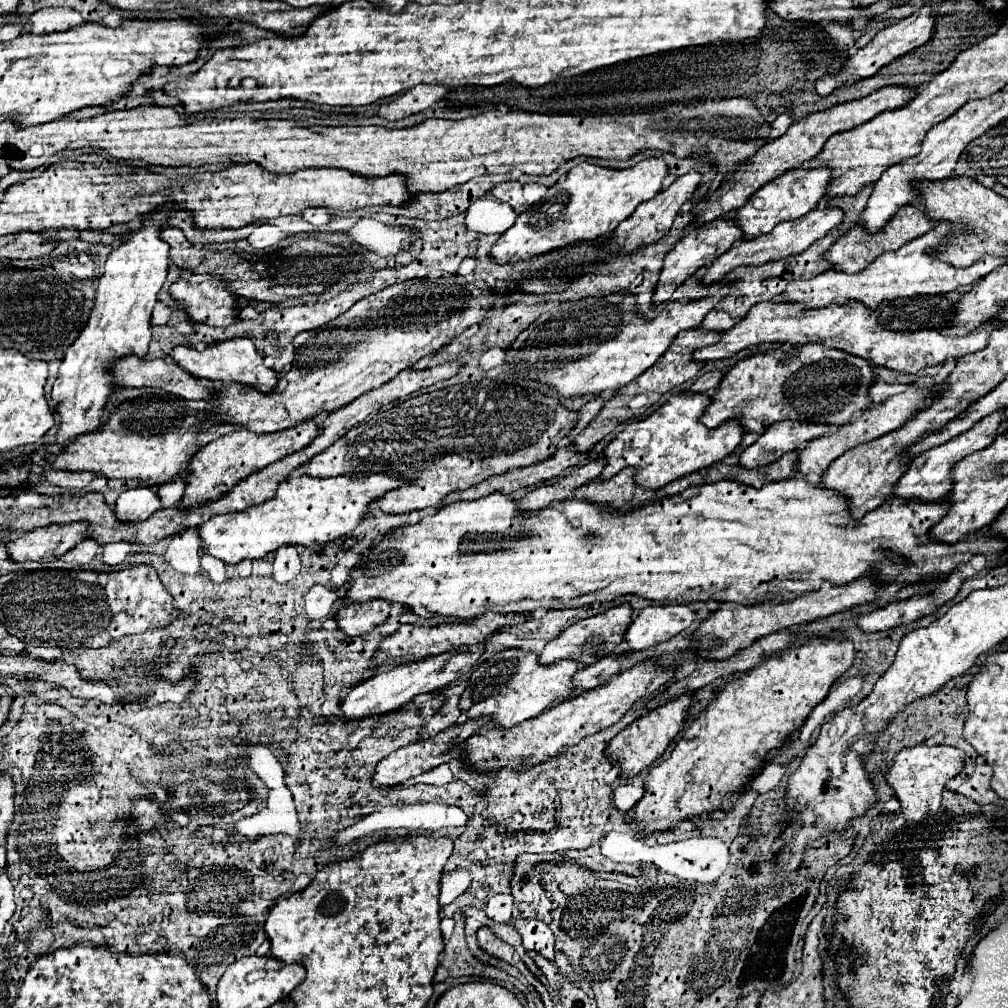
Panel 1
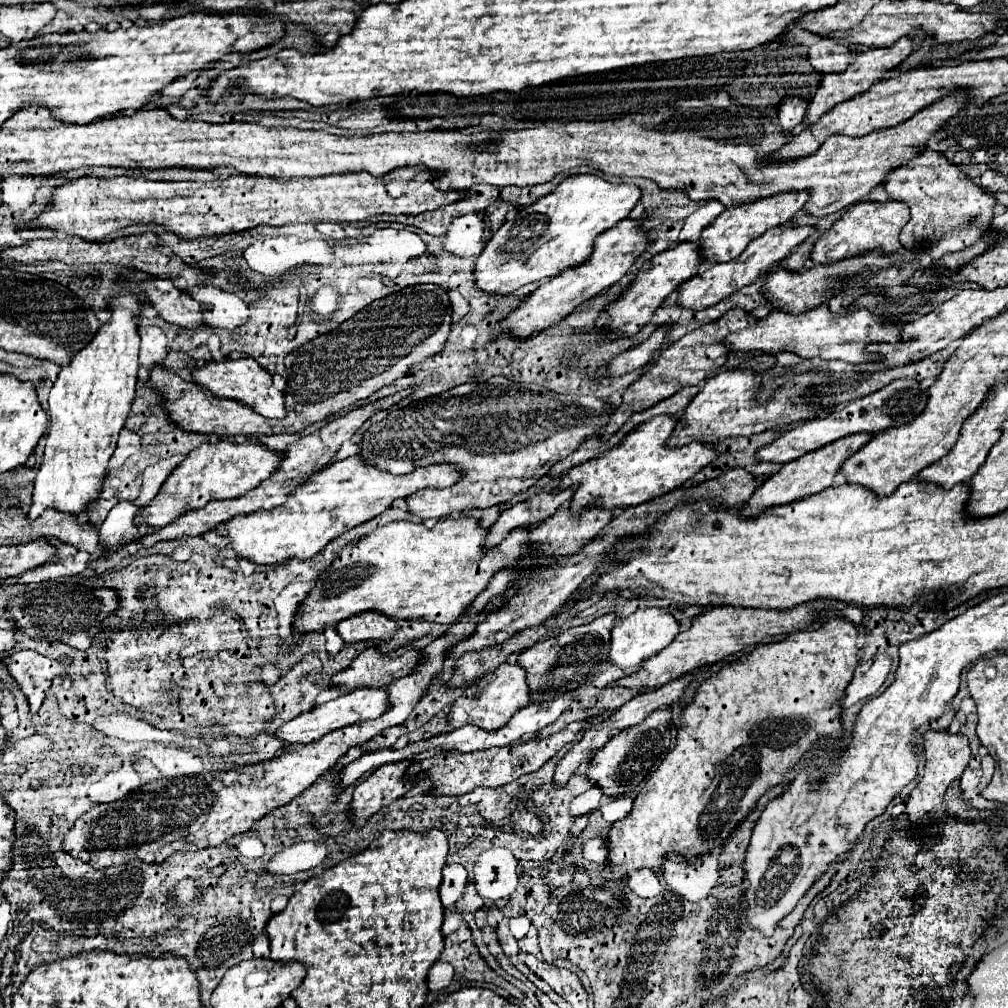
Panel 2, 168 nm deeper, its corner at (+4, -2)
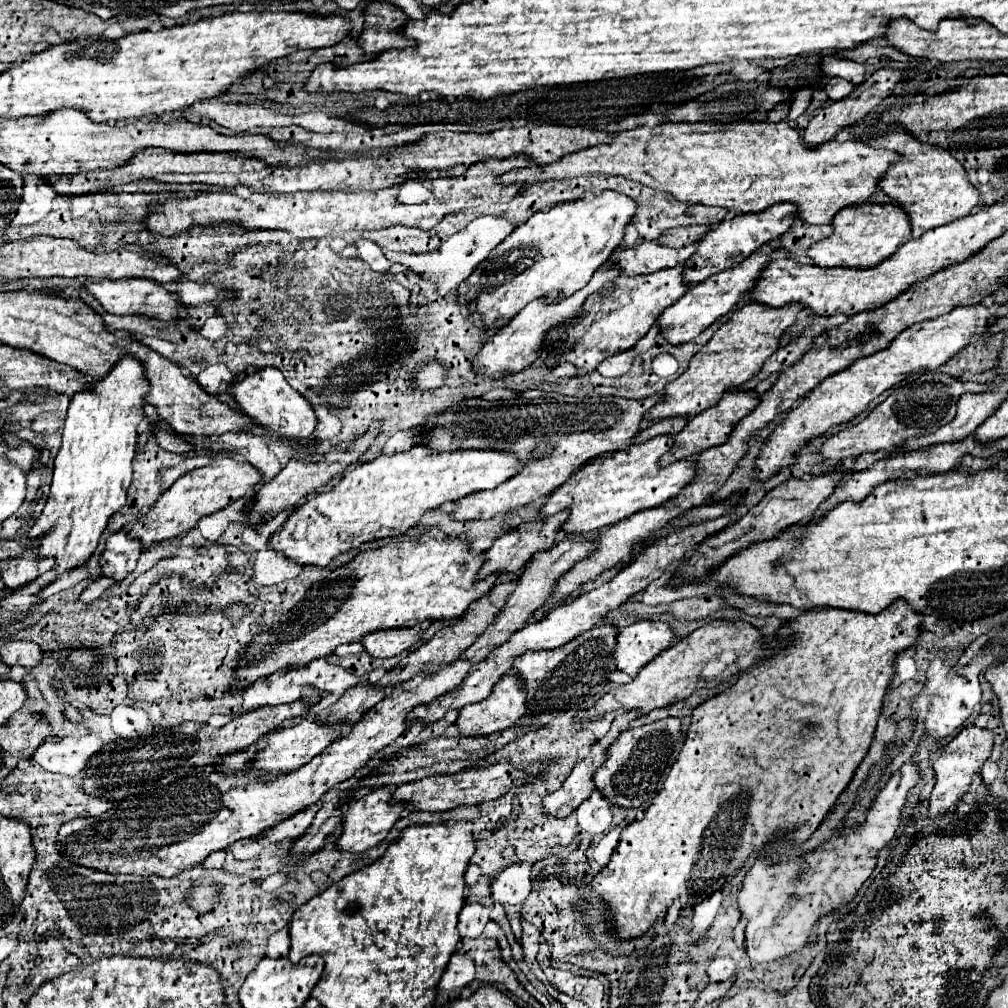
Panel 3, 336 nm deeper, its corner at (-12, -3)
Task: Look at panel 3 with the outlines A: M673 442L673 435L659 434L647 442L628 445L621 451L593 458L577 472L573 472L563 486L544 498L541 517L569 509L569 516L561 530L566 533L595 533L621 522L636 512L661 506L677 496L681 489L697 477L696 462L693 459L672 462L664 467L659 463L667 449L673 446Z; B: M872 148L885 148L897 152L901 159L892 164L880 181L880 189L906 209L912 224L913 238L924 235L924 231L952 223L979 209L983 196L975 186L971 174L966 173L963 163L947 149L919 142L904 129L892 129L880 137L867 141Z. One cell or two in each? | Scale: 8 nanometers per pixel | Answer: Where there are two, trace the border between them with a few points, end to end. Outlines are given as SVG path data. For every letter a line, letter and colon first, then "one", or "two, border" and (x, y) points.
A: one
B: one

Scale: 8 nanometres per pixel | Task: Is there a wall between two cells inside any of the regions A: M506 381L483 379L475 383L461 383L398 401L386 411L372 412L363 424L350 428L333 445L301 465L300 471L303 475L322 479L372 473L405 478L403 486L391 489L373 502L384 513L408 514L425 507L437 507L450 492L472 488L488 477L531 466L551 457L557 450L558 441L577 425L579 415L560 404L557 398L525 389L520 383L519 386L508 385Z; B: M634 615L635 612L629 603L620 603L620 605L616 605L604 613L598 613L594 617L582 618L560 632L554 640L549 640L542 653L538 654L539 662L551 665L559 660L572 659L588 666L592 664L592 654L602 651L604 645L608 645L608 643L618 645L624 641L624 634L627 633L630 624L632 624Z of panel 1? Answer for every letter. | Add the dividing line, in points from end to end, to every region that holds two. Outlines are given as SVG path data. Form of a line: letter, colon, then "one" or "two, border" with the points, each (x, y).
A: one
B: one

